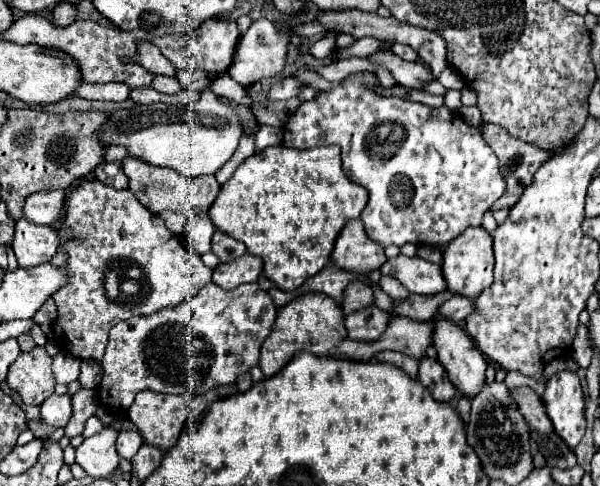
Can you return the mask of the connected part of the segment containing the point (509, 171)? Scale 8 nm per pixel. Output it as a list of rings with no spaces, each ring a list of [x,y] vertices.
[[[483,123],[483,125],[481,125],[481,133],[483,133],[485,141],[491,145],[491,149],[495,151],[495,155],[497,155],[497,159],[499,159],[499,165],[501,165],[501,173],[503,173],[503,177],[505,177],[505,181],[507,181],[507,189],[505,189],[503,197],[501,197],[497,203],[493,203],[491,211],[497,211],[497,209],[503,209],[503,207],[513,207],[513,203],[517,203],[519,197],[523,195],[523,191],[531,185],[535,171],[543,165],[543,161],[551,159],[553,151],[543,151],[541,147],[537,149],[537,147],[531,145],[531,143],[525,143],[525,141],[521,141],[521,139],[515,139],[515,137],[507,135],[507,131],[503,131],[503,127],[499,127],[499,125]]]

